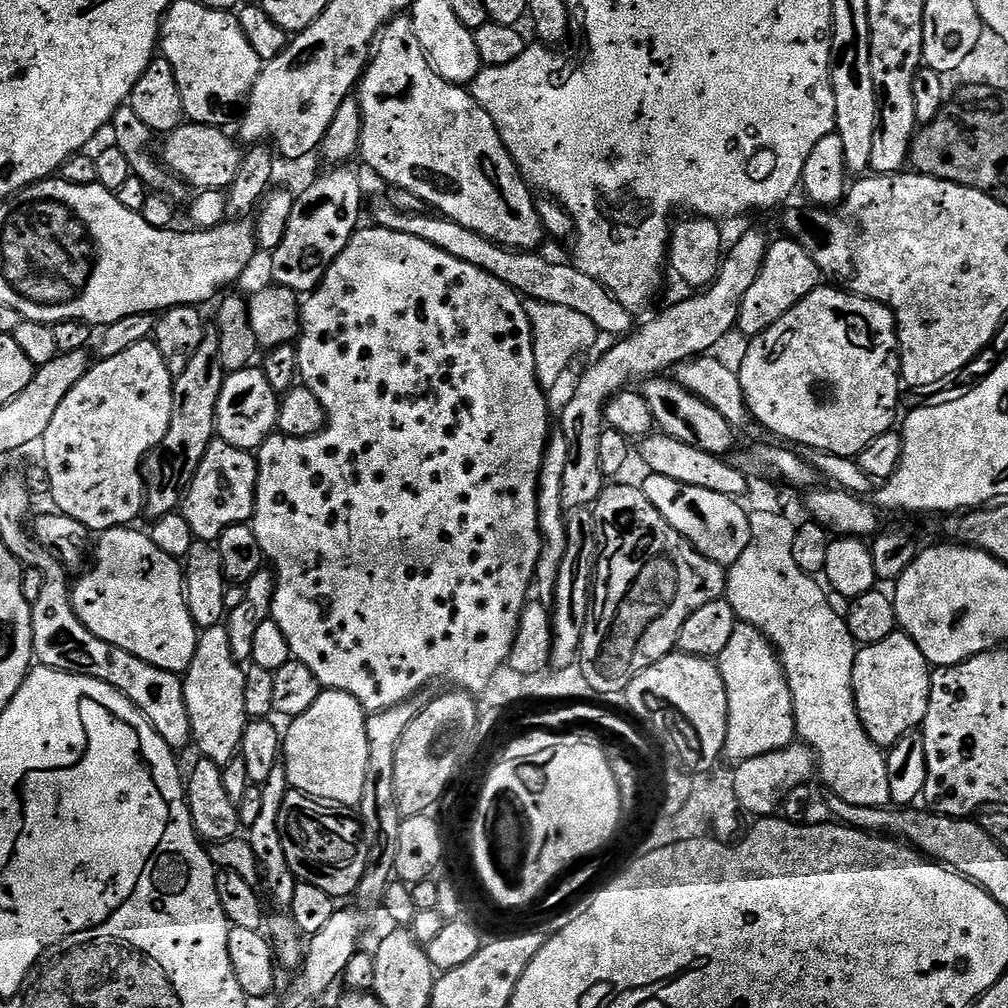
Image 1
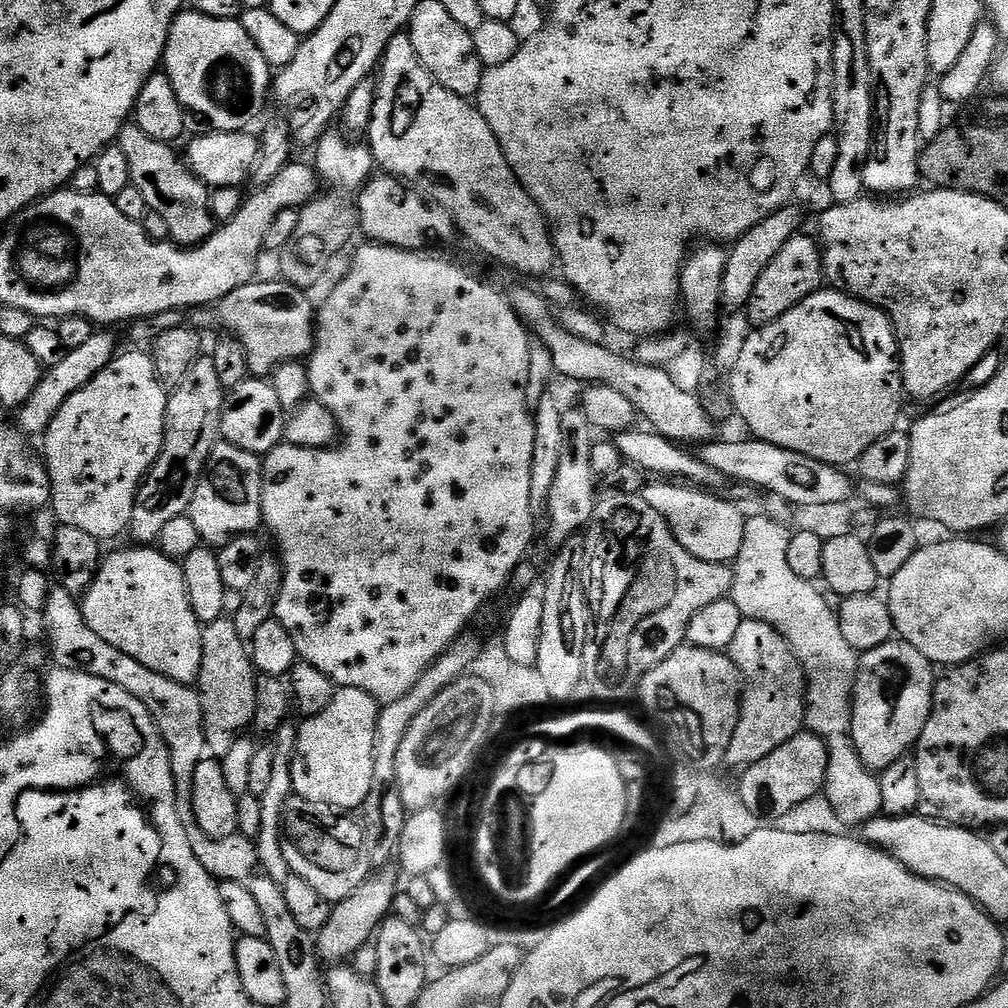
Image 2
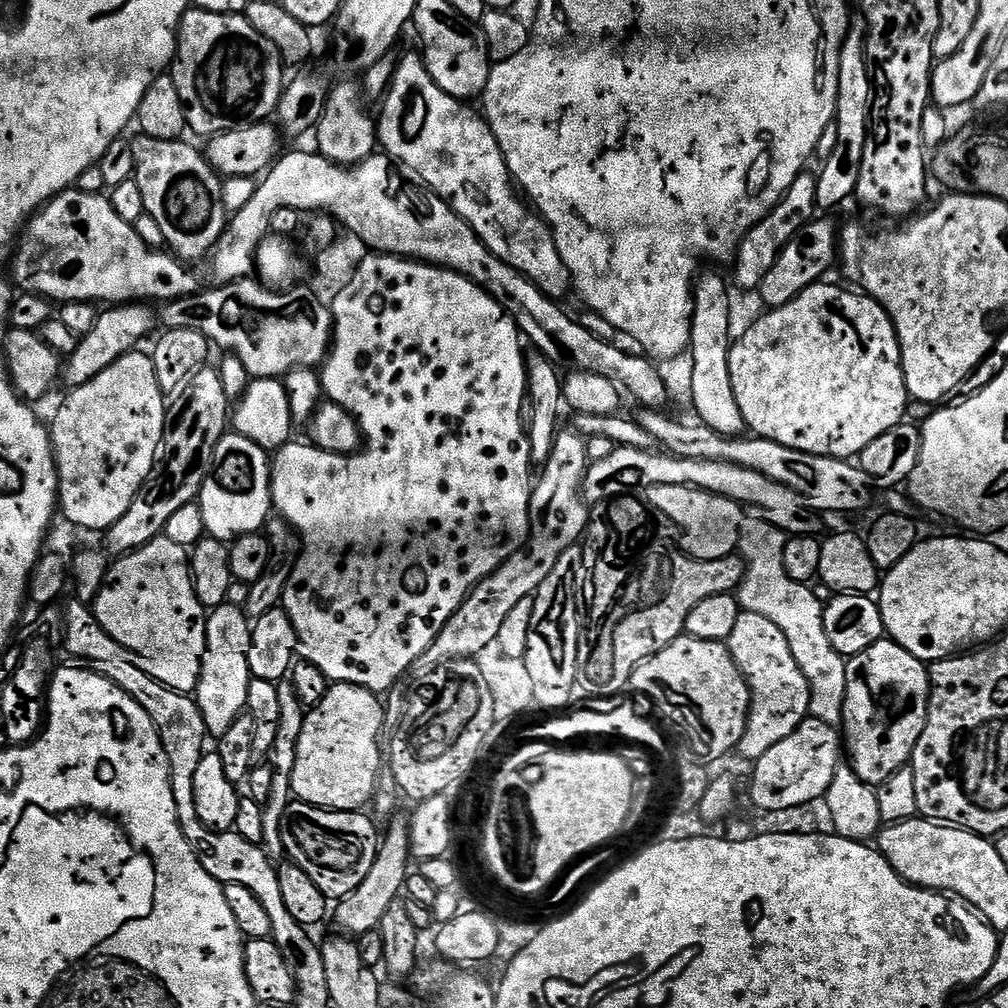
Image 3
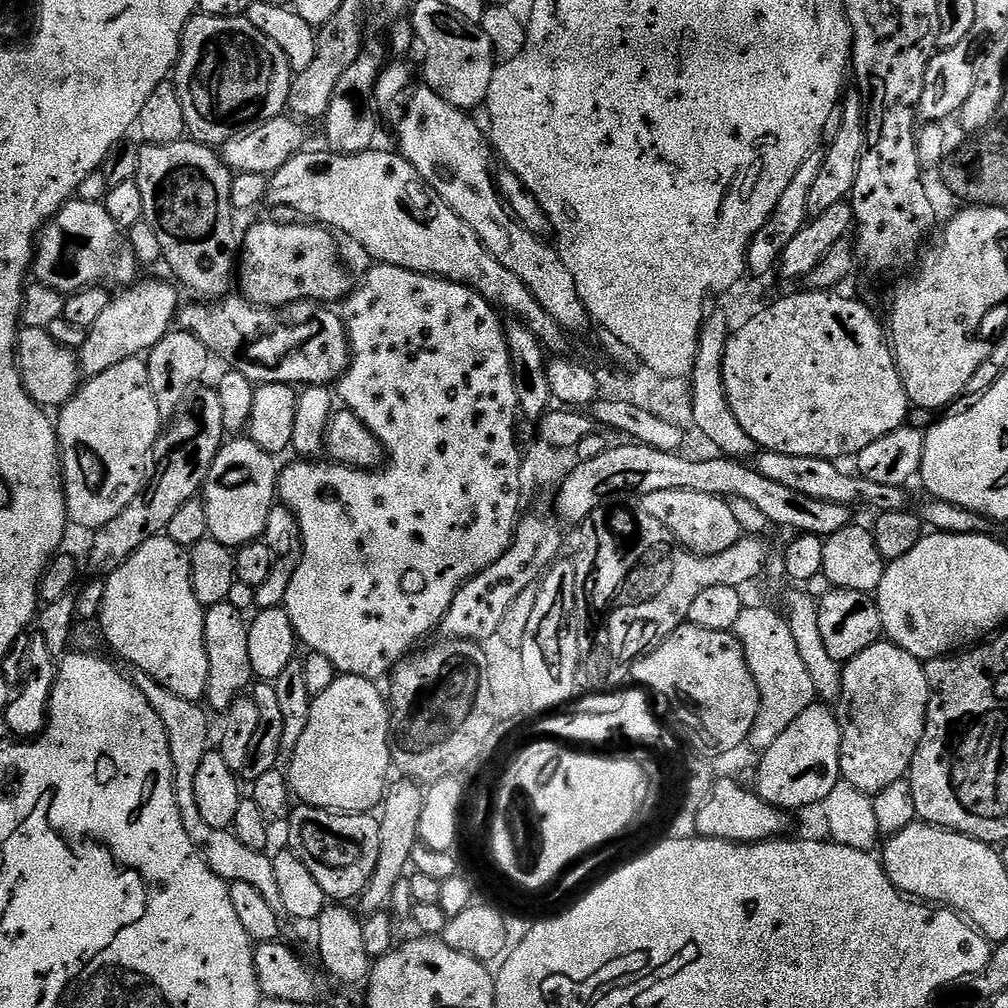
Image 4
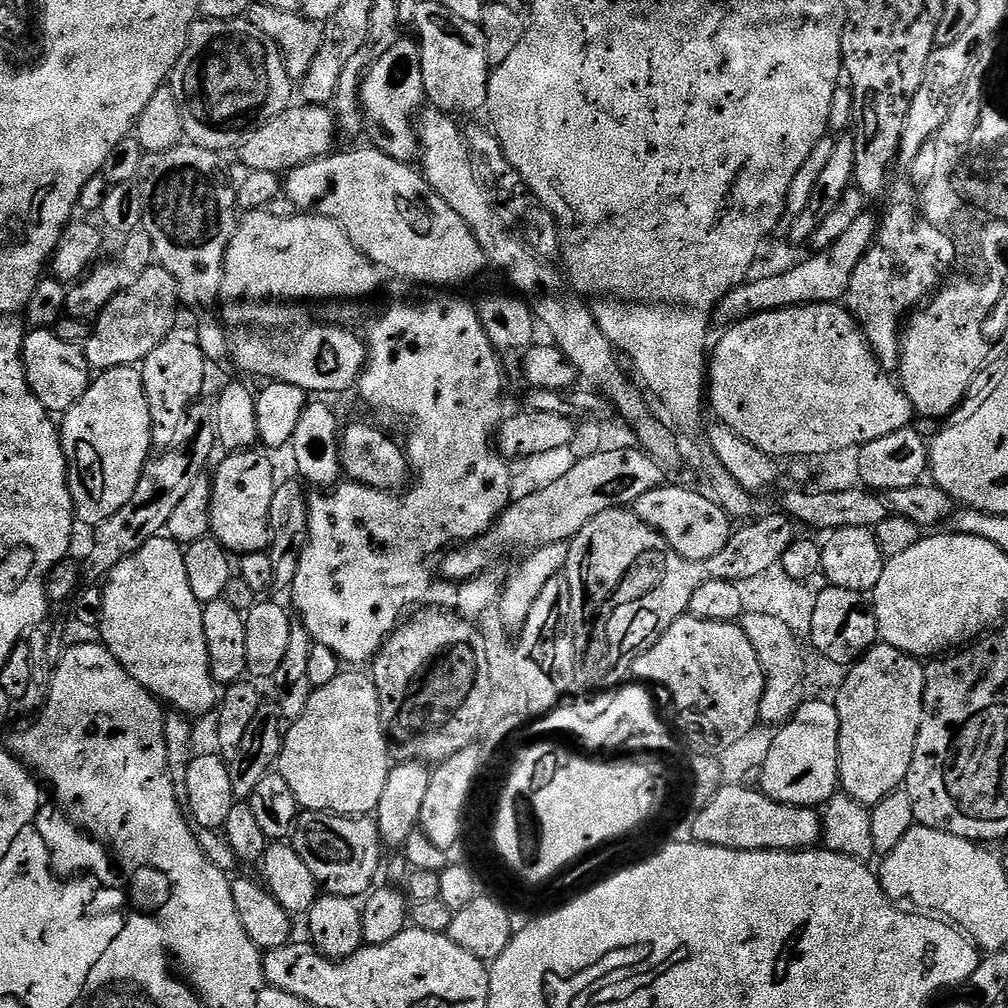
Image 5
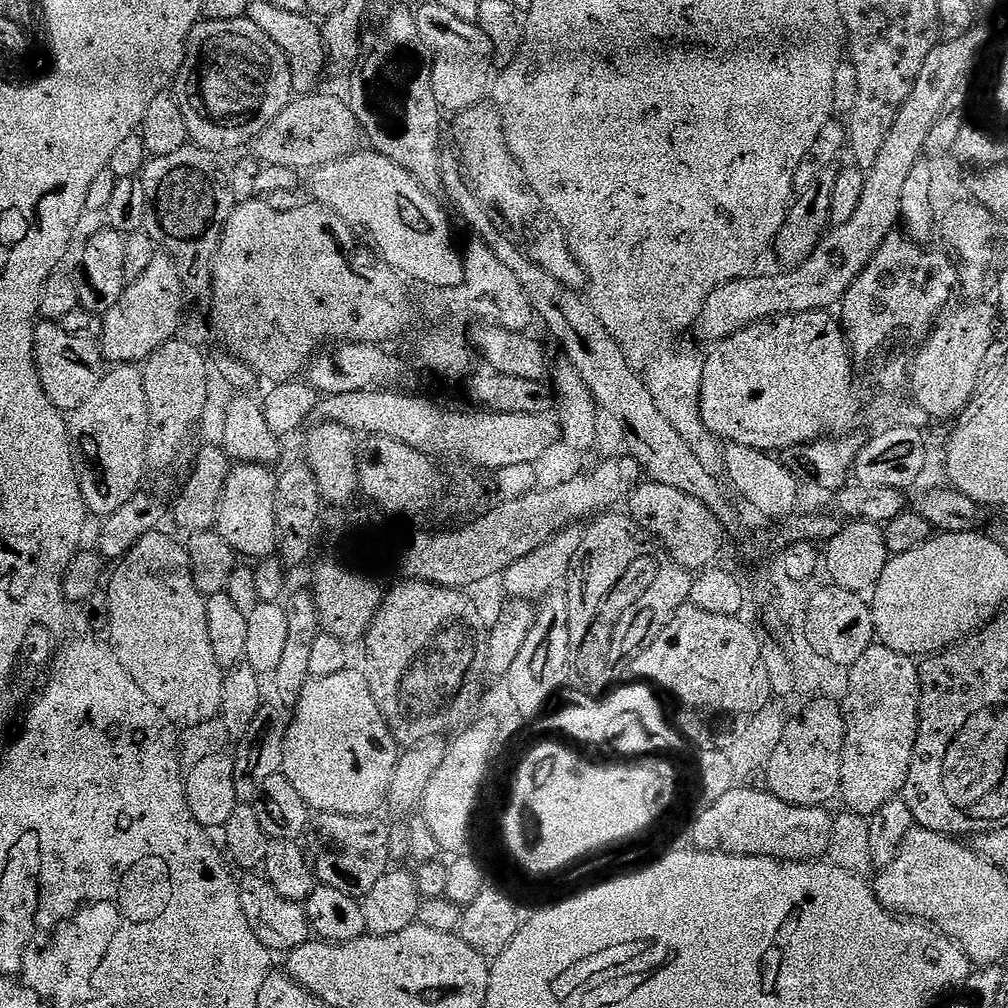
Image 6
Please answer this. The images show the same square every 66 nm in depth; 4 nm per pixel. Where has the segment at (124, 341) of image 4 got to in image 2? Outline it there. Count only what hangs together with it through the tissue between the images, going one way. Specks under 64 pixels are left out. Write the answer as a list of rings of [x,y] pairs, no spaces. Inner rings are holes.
[[[93,331],[92,336],[86,338],[86,342],[82,342],[82,346],[67,349],[62,362],[58,362],[53,368],[45,371],[44,377],[41,378],[34,390],[34,394],[30,394],[30,398],[18,409],[18,416],[20,416],[18,424],[25,433],[43,434],[47,432],[54,414],[58,414],[58,410],[64,405],[66,398],[70,398],[70,394],[82,390],[82,386],[91,382],[117,355],[116,340],[108,332],[111,331]]]

